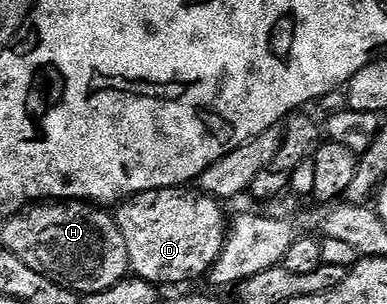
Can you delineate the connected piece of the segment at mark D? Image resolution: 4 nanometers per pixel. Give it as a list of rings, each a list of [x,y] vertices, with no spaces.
[[[193,187],[156,189],[155,191],[147,191],[146,193],[137,193],[134,197],[126,197],[124,201],[116,206],[115,216],[119,231],[123,231],[123,240],[127,243],[127,255],[129,256],[130,270],[132,270],[136,276],[141,277],[144,281],[150,281],[151,284],[158,287],[166,287],[165,285],[181,285],[184,281],[195,280],[196,277],[204,278],[219,259],[219,255],[225,246],[225,238],[227,236],[227,217],[225,221],[225,213],[221,209],[224,209],[222,202],[218,201],[217,198],[207,197],[204,193]]]

